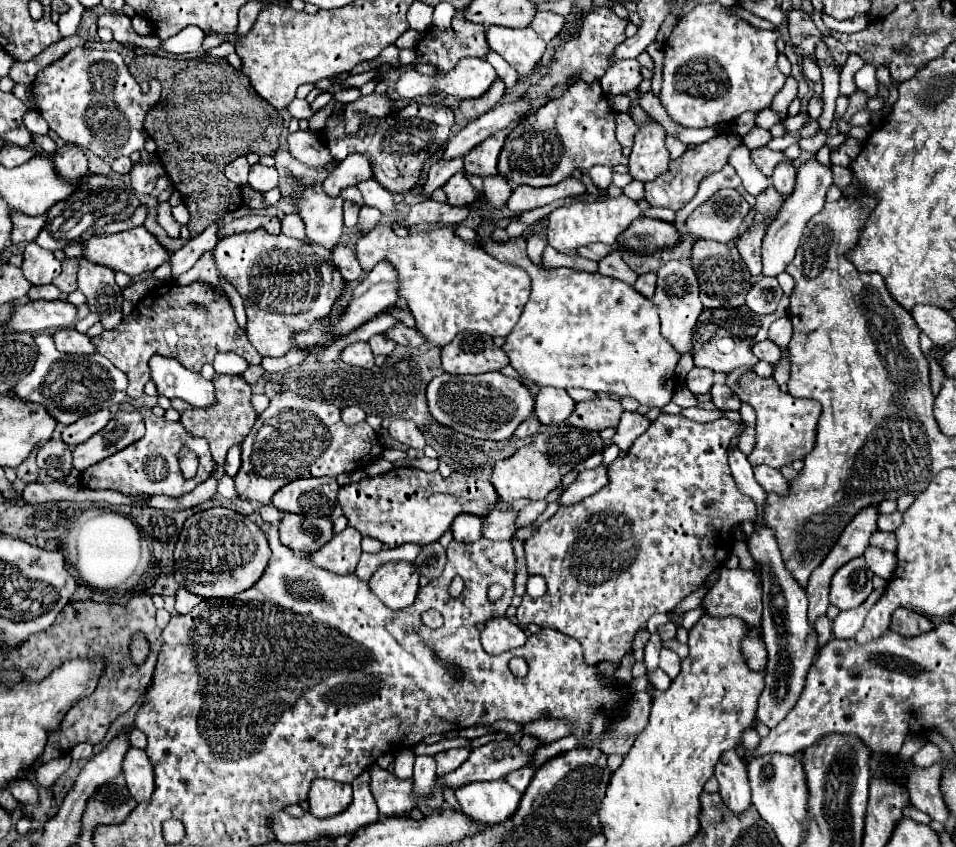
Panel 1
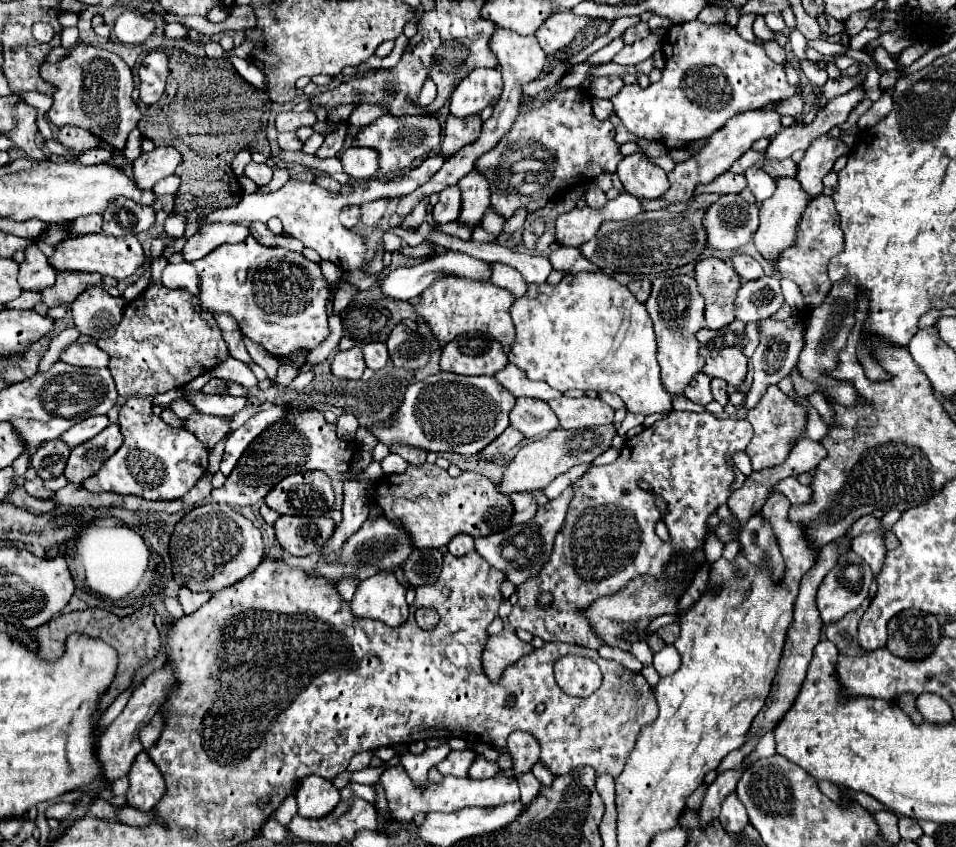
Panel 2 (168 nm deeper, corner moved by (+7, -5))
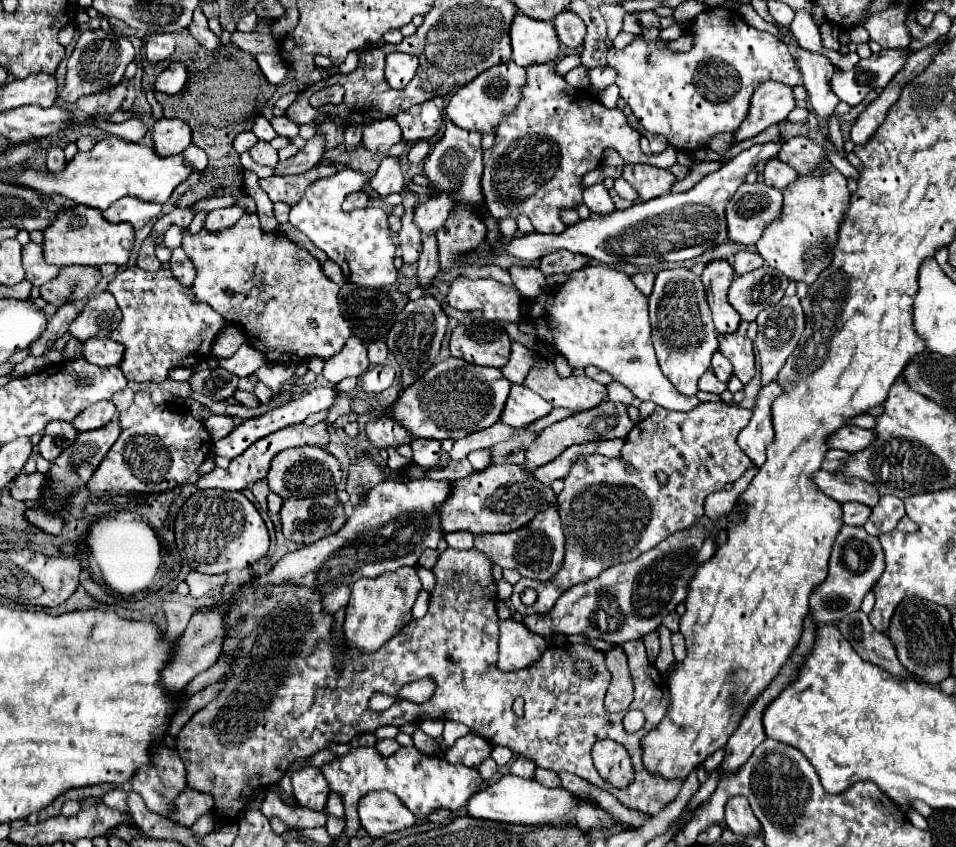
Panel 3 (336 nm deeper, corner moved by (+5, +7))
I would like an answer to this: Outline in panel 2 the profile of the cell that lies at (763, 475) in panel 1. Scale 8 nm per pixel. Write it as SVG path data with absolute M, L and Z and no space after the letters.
M787 477L787 479L779 481L779 485L775 485L773 491L777 491L777 489L779 489L781 493L785 493L785 497L787 497L793 505L797 505L797 503L807 503L807 501L813 497L811 485L801 485L795 477Z

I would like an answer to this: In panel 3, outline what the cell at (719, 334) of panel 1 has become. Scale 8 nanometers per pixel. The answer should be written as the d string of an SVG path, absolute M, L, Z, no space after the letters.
M741 321L737 331L717 335L719 339L719 351L731 361L733 373L741 379L741 383L747 383L755 375L755 355L753 355L753 343L747 339L747 321Z

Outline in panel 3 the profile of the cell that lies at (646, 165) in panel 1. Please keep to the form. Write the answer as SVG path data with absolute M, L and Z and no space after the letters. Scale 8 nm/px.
M635 163L623 167L623 179L629 181L629 185L633 185L639 191L641 201L649 201L659 195L665 195L673 185L675 175L667 169Z

